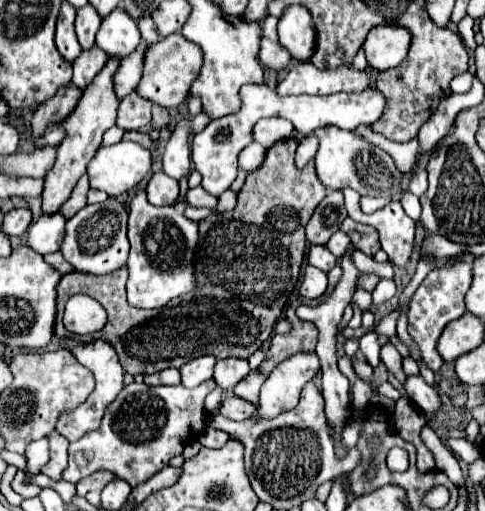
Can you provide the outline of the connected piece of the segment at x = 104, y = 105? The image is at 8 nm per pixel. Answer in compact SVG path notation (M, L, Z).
M108 58L106 66L96 74L94 82L86 86L78 106L64 118L62 126L66 130L66 138L58 144L58 158L54 166L50 168L50 174L44 178L44 190L42 190L42 214L56 214L60 206L70 198L70 192L74 190L76 182L86 174L86 166L96 154L96 150L102 144L102 134L116 124L118 116L118 96L114 90L114 74L120 66L120 58Z

